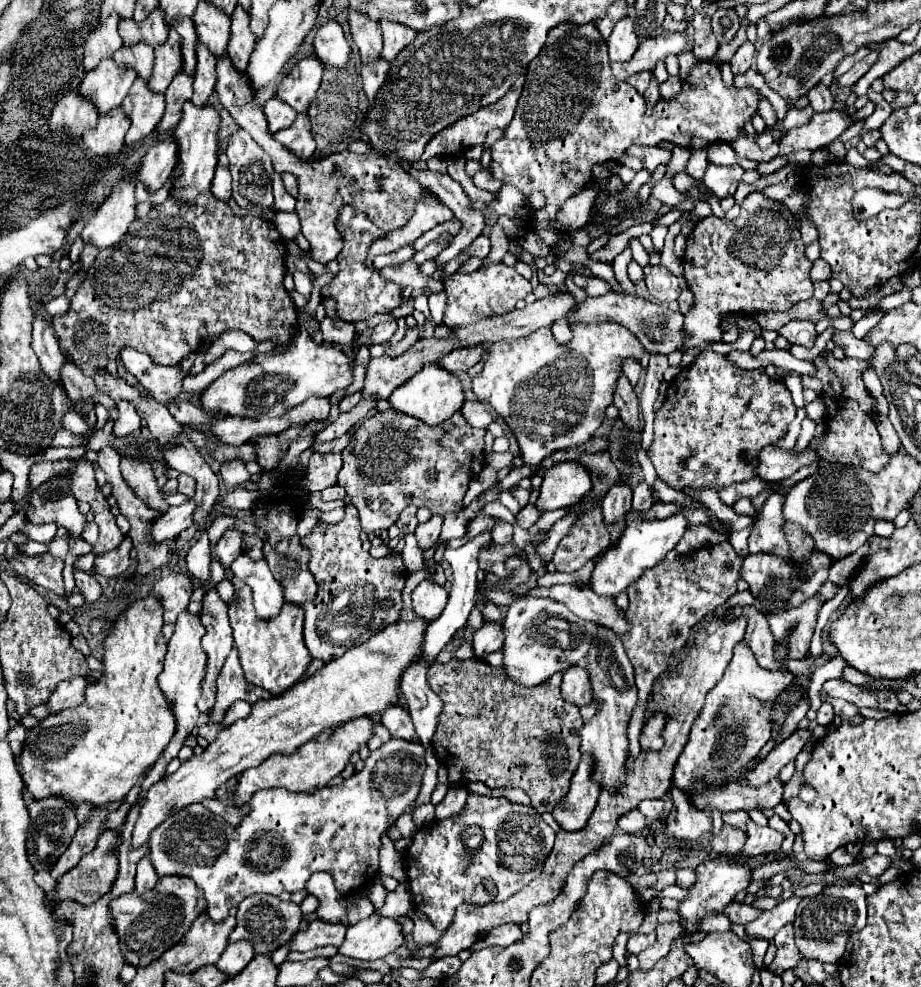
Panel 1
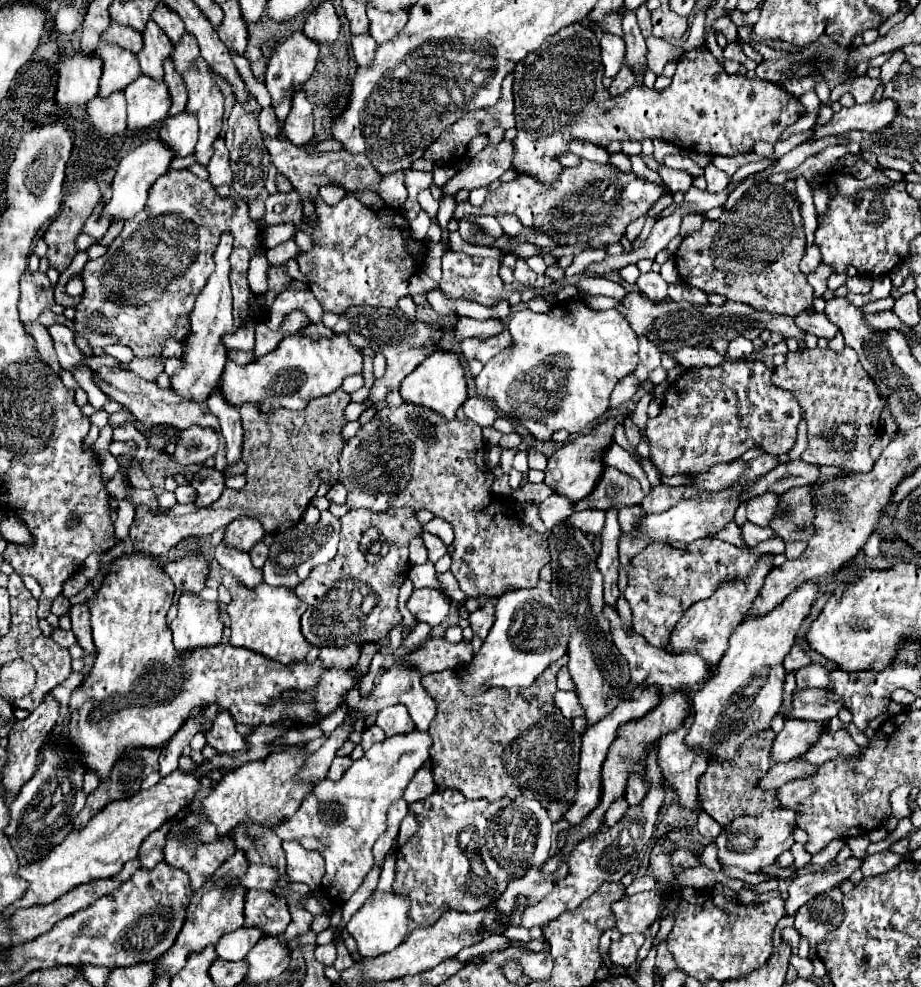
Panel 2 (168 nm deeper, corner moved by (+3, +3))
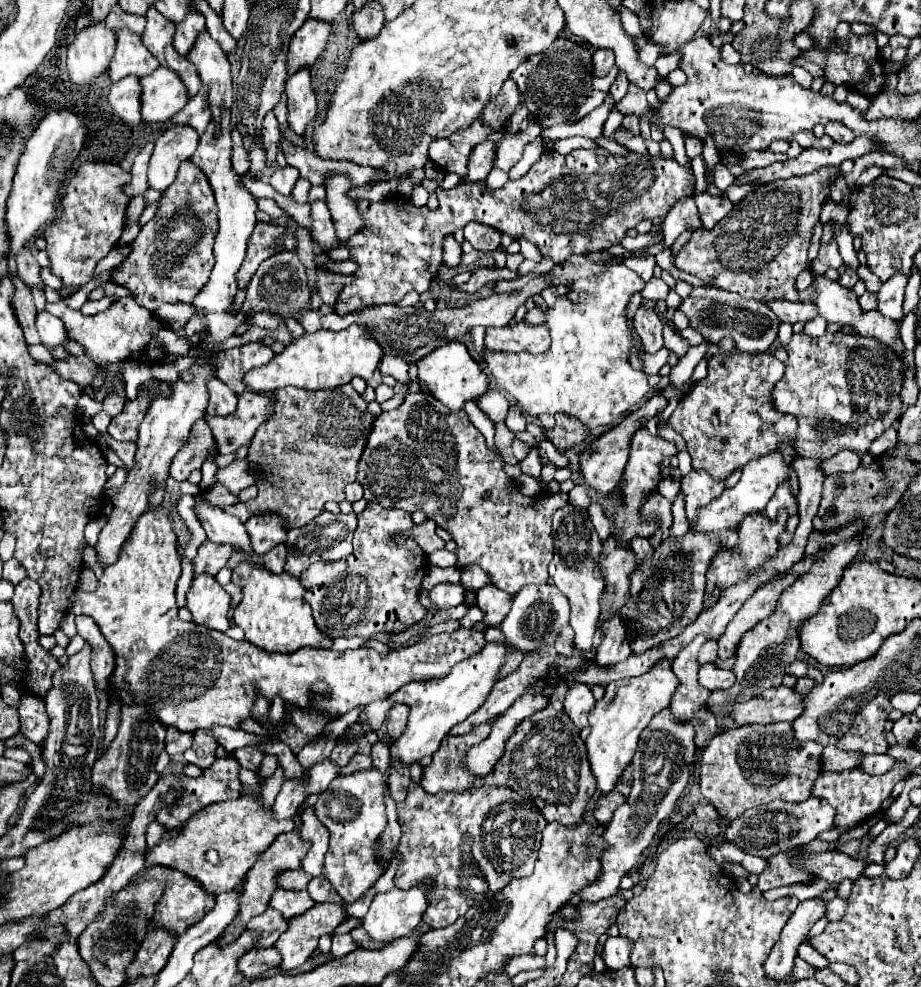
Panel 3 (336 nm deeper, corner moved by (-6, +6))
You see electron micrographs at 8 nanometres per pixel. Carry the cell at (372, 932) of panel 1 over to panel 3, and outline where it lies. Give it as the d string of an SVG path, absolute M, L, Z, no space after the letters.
M394 887L372 899L372 905L362 919L362 927L372 941L392 943L414 933L426 907L426 895L420 887L406 891Z

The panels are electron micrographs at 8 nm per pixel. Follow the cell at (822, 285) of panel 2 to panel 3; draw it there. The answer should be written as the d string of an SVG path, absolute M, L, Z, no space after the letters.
M832 239L830 243L826 243L826 245L820 247L818 257L812 261L812 271L814 271L816 275L824 275L830 267L838 269L840 265L844 265L844 261L842 261L842 257L840 257L840 253L838 253L836 241Z

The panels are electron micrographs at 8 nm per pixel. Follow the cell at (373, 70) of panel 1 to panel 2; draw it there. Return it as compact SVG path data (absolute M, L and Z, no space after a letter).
M359 34L359 36L351 36L351 48L355 54L355 62L359 66L369 66L375 54L377 42L371 38L371 34Z

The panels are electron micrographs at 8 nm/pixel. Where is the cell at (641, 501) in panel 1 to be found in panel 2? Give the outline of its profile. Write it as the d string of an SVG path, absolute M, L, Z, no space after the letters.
M627 506L619 510L619 526L623 528L623 534L631 536L631 528L635 528L635 524L639 524L641 520L641 506Z

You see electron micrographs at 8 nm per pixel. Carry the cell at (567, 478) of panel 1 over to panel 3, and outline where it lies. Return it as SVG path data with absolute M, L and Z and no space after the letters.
M656 393L652 399L648 399L646 405L642 405L638 411L632 411L620 425L608 429L606 433L602 433L600 437L594 439L594 443L590 447L586 447L580 455L578 455L578 461L580 461L580 475L584 479L584 483L588 487L592 487L594 491L598 493L610 493L614 491L620 481L622 481L622 473L624 473L624 467L626 467L626 461L628 461L628 449L630 449L630 437L636 429L640 429L642 425L646 425L646 421L650 421L654 415L658 415L660 411L664 411L664 407L668 405L668 401Z

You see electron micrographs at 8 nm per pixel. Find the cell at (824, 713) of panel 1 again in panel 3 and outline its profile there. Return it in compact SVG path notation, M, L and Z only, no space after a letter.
M862 755L862 763L860 769L868 775L882 775L888 769L892 769L894 759L888 755Z

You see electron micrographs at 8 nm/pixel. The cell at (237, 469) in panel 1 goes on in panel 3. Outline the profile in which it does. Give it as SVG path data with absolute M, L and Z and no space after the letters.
M220 379L208 381L208 391L210 391L210 401L206 413L212 415L228 415L234 413L238 407L238 395L228 389Z

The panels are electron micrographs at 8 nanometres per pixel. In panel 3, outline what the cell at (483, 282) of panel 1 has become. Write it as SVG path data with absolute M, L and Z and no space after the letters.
M448 234L448 237L444 239L444 263L448 267L458 267L460 259L462 259L462 247L453 234Z

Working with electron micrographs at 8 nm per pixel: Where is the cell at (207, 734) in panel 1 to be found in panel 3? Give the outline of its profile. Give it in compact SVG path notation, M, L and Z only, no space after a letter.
M256 743L256 745L248 745L248 747L244 747L244 749L236 749L232 755L238 759L238 763L240 763L242 767L256 771L256 767L260 765L260 761L264 759L266 753L264 753L264 751L260 749L260 745Z

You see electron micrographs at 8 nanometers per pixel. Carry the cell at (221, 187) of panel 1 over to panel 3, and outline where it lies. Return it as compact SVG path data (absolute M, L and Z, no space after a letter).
M236 129L232 131L232 141L234 141L234 145L232 145L232 169L238 177L242 177L248 173L250 163L248 163L248 155L244 153L244 147L242 147L242 135Z

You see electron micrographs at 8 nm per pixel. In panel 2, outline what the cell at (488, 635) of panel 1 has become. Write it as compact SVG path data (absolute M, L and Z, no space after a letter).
M487 600L473 614L469 614L469 624L471 624L473 632L481 638L485 638L489 634L493 622L495 622L495 604L491 600Z

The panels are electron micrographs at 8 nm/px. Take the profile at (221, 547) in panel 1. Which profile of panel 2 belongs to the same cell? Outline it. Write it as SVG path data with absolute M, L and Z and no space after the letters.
M243 518L243 520L233 520L227 528L225 528L225 544L227 546L235 546L239 542L239 550L243 552L251 552L251 548L261 542L265 536L263 526L259 524L259 520L255 518Z

